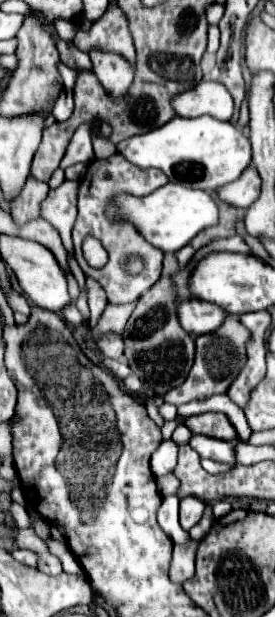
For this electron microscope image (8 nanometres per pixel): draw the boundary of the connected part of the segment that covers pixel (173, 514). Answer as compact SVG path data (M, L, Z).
M176 494L164 496L162 506L158 510L158 524L174 544L186 544L186 540L190 540L190 534L180 526L179 504L180 498Z

